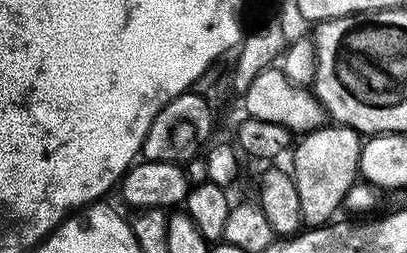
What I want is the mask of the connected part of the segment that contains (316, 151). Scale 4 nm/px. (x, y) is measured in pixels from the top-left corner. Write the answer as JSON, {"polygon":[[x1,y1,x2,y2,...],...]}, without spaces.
{"polygon":[[324,126,298,137,289,168,301,198,304,225,322,226,336,219,335,211,344,207,349,190,357,183,362,149,363,140,354,128]]}

